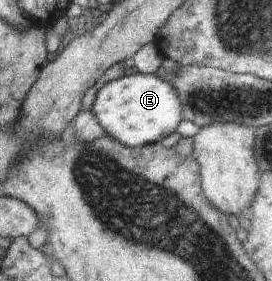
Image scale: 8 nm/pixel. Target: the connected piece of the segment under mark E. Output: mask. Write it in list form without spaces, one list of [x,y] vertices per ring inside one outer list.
[[[132,73],[116,80],[106,81],[99,88],[92,105],[92,113],[105,133],[128,147],[160,142],[177,131],[182,121],[182,103],[176,89],[160,79],[159,74]]]

